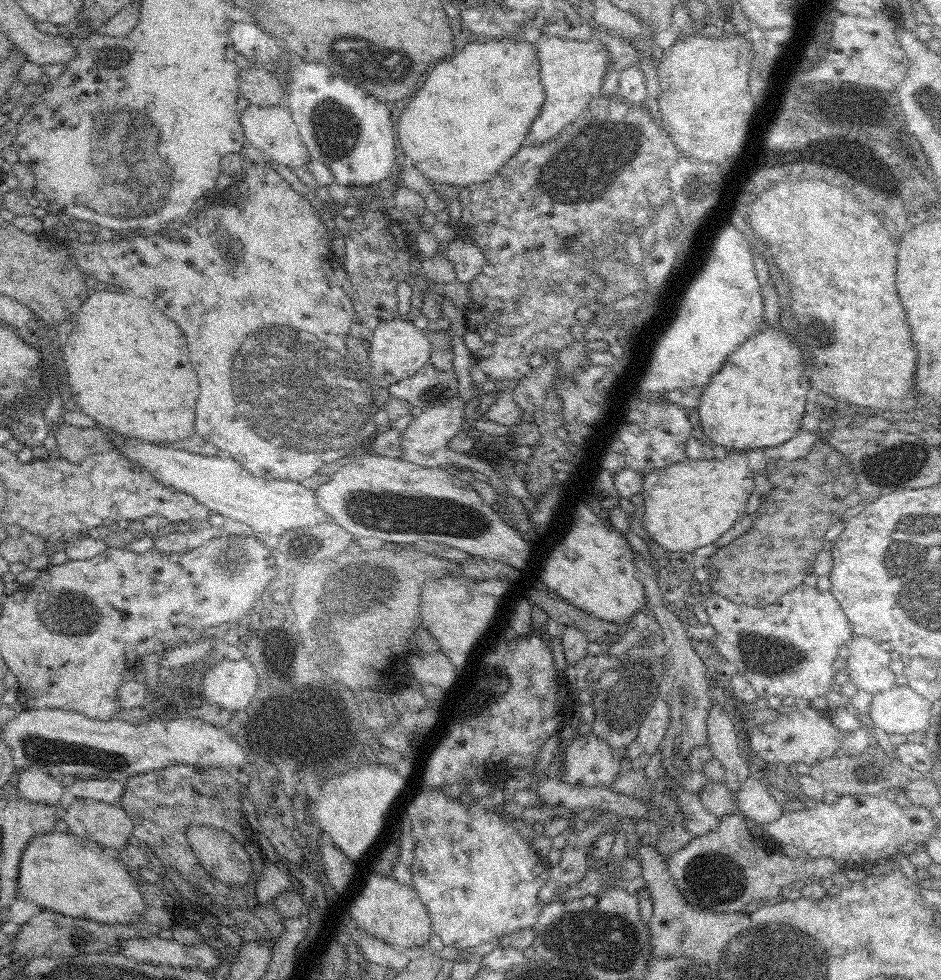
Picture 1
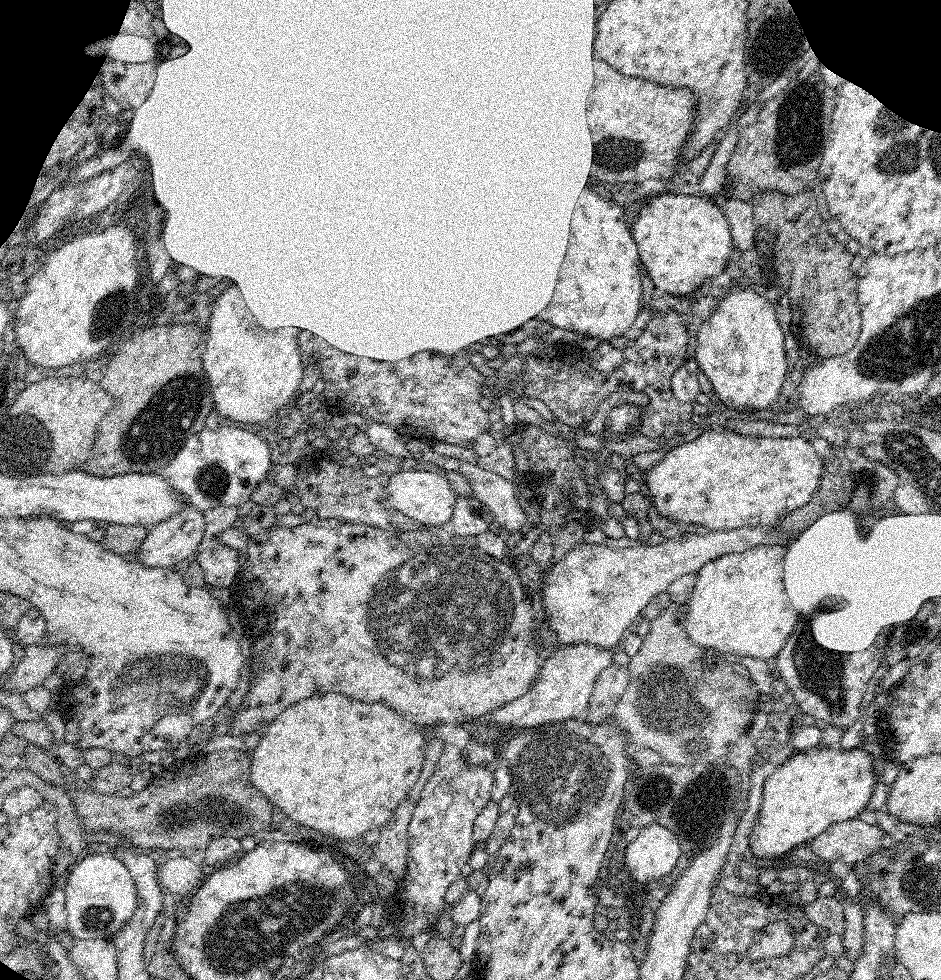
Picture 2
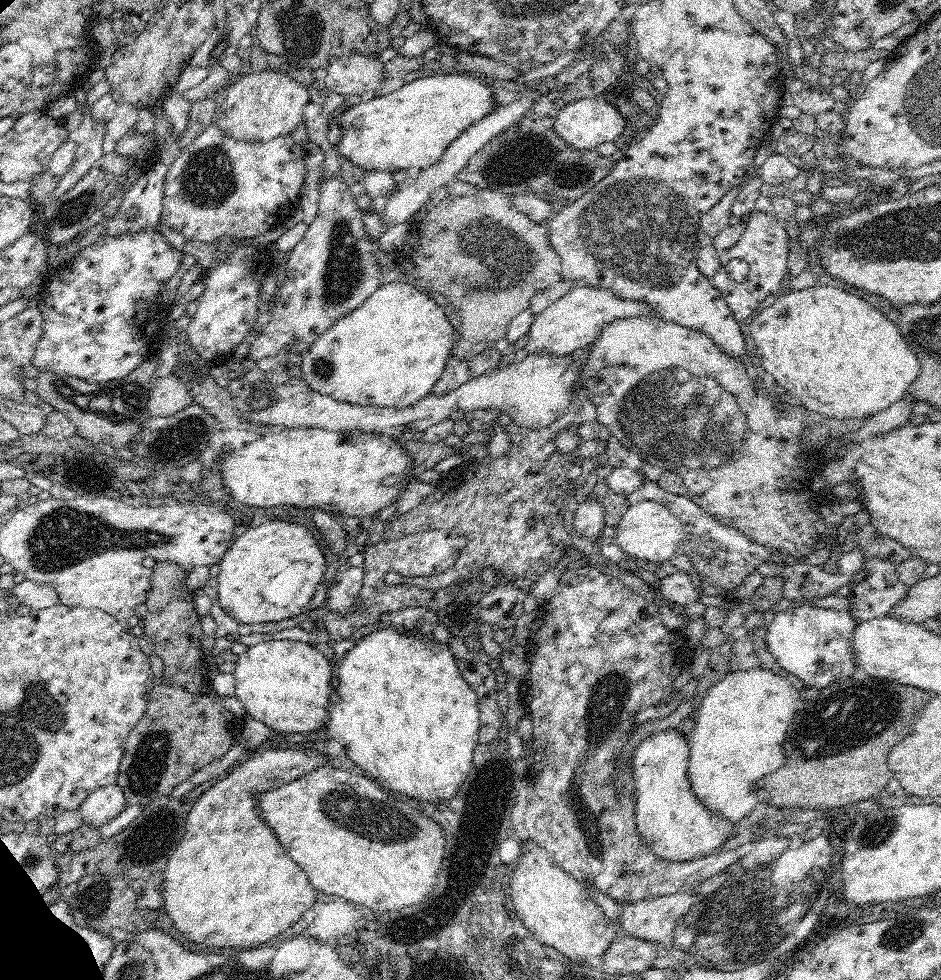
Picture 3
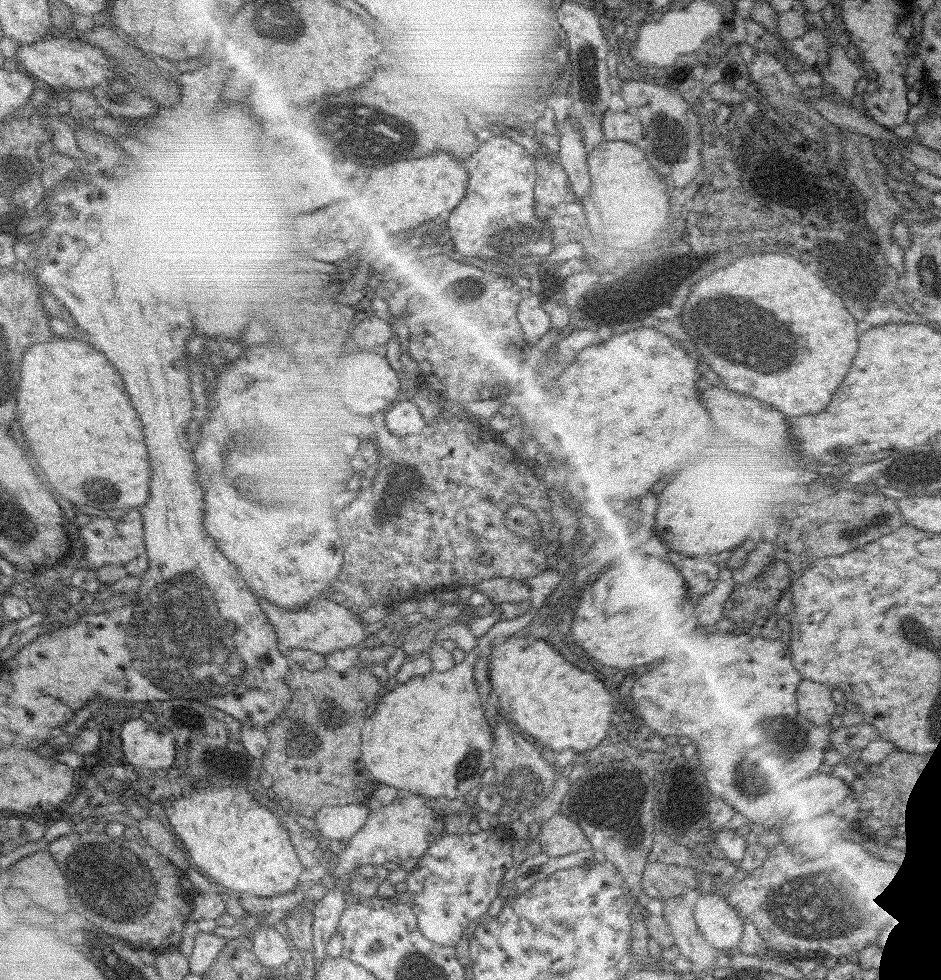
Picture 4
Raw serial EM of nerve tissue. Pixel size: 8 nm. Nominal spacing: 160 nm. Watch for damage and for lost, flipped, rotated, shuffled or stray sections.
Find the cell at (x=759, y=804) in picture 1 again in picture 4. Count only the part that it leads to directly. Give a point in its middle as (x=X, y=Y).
(x=719, y=922)

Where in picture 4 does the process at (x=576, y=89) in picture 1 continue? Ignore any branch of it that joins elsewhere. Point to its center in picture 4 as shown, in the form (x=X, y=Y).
(x=496, y=220)

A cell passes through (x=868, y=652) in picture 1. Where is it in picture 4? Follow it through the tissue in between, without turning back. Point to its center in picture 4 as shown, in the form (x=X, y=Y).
(x=815, y=700)

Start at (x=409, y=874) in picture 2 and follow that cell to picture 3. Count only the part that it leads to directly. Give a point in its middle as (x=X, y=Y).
(x=763, y=249)

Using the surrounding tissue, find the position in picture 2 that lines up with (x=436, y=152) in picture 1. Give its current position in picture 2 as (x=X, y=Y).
(x=263, y=395)

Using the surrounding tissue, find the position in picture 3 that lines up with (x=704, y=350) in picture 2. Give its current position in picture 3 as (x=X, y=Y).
(x=306, y=600)

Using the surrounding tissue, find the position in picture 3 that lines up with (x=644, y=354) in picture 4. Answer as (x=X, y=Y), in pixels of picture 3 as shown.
(x=438, y=756)

